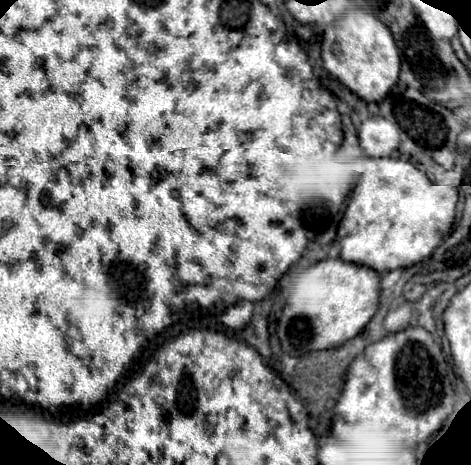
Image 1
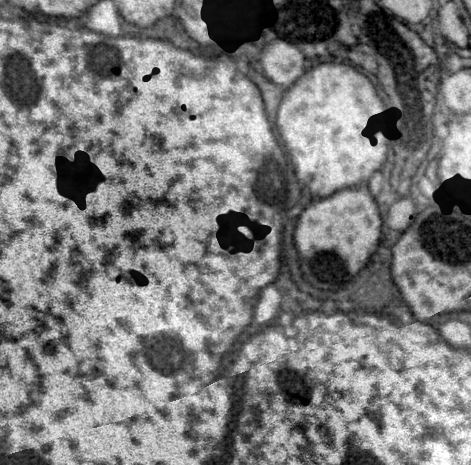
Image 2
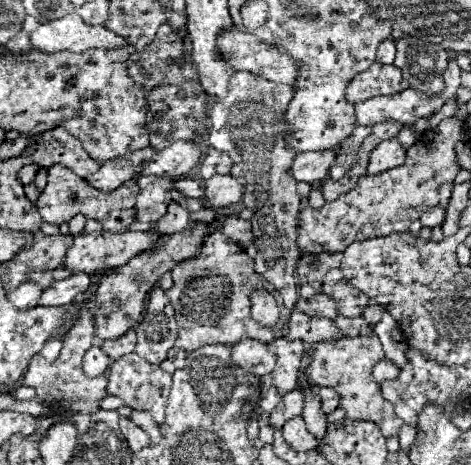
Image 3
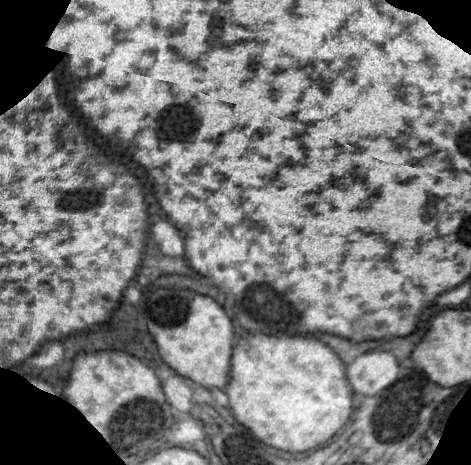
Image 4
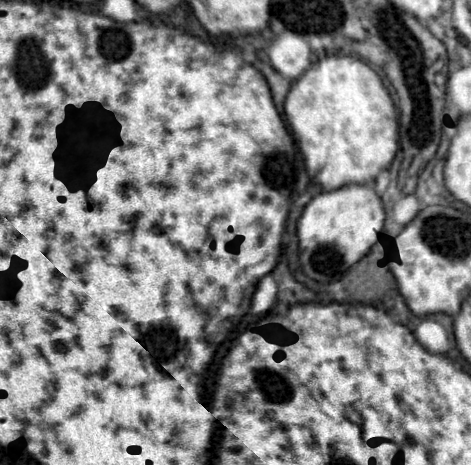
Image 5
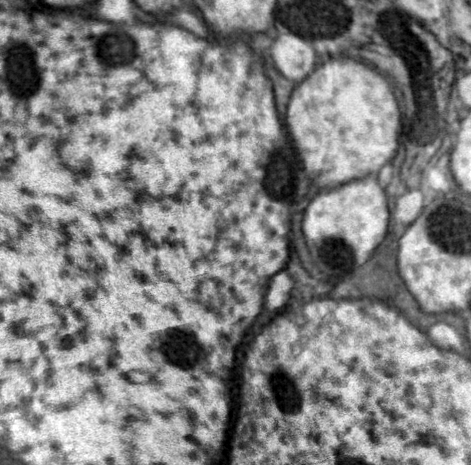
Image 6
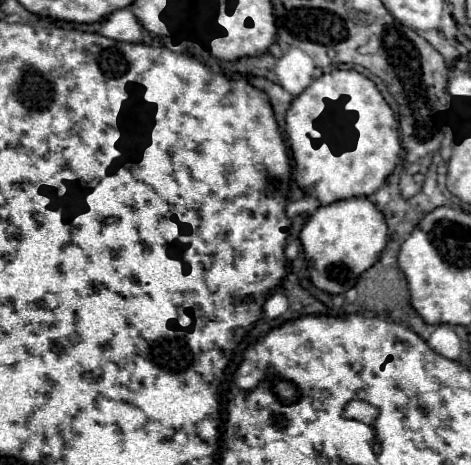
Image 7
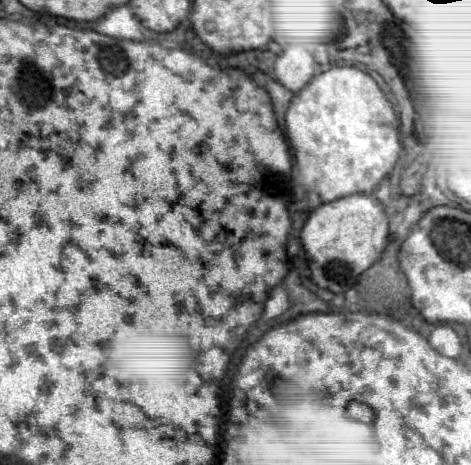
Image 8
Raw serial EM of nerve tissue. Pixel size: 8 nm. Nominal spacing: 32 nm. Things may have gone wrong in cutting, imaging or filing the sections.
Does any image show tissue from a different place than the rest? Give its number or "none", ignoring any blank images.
3

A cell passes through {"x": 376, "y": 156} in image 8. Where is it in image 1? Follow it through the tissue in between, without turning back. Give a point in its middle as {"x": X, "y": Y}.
{"x": 401, "y": 213}

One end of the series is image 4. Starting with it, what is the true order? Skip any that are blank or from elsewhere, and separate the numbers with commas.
4, 6, 2, 5, 1, 8, 7

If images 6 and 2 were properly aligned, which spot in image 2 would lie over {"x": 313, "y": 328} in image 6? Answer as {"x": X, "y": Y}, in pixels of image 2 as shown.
{"x": 303, "y": 338}

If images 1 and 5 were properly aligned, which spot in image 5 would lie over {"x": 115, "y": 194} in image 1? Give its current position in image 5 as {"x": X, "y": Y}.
{"x": 100, "y": 278}

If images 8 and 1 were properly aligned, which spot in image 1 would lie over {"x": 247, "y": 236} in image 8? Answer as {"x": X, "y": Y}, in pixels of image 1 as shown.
{"x": 255, "y": 240}

